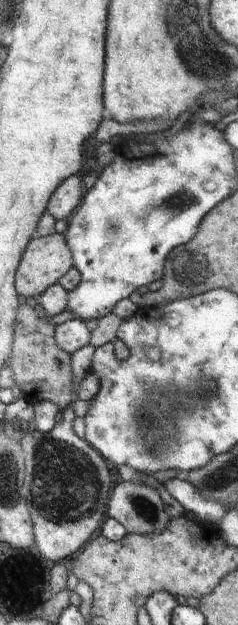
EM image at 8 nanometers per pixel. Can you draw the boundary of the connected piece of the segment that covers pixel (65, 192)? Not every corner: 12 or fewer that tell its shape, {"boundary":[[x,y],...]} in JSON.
{"boundary":[[78,176],[67,177],[56,188],[47,212],[68,221],[80,205],[83,185]]}

